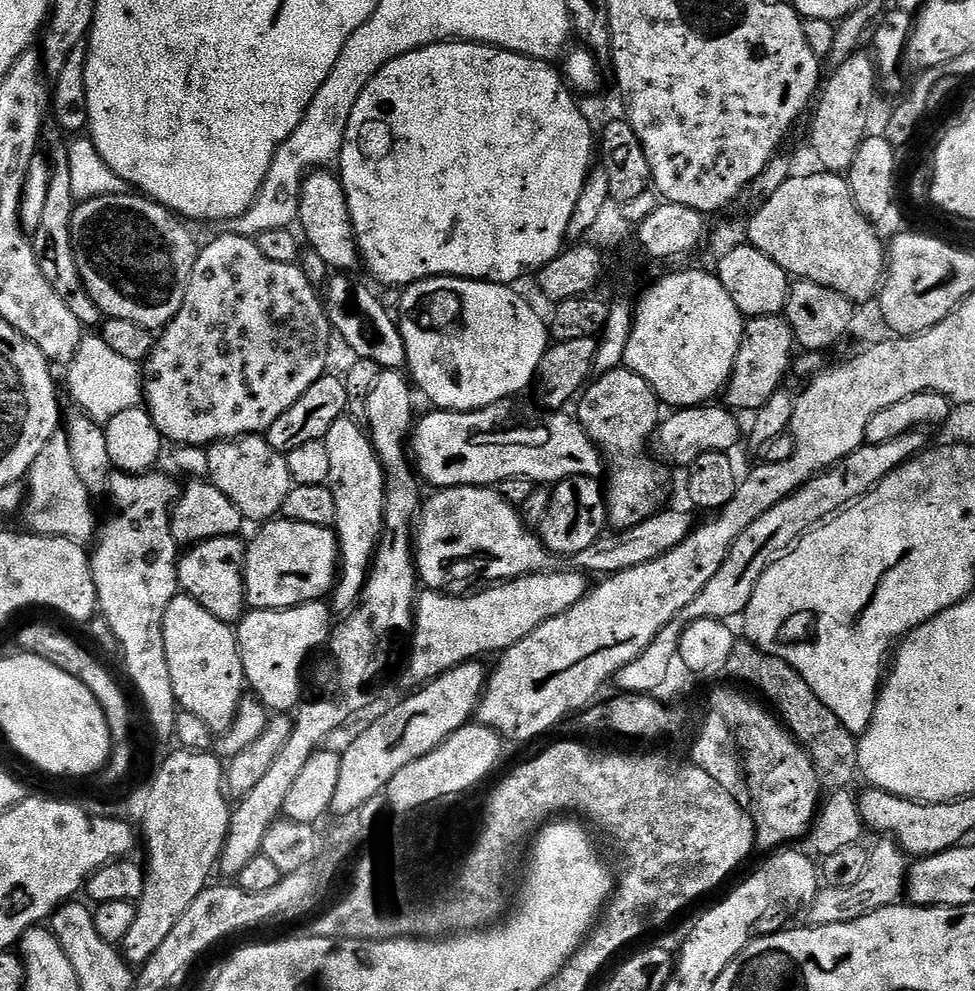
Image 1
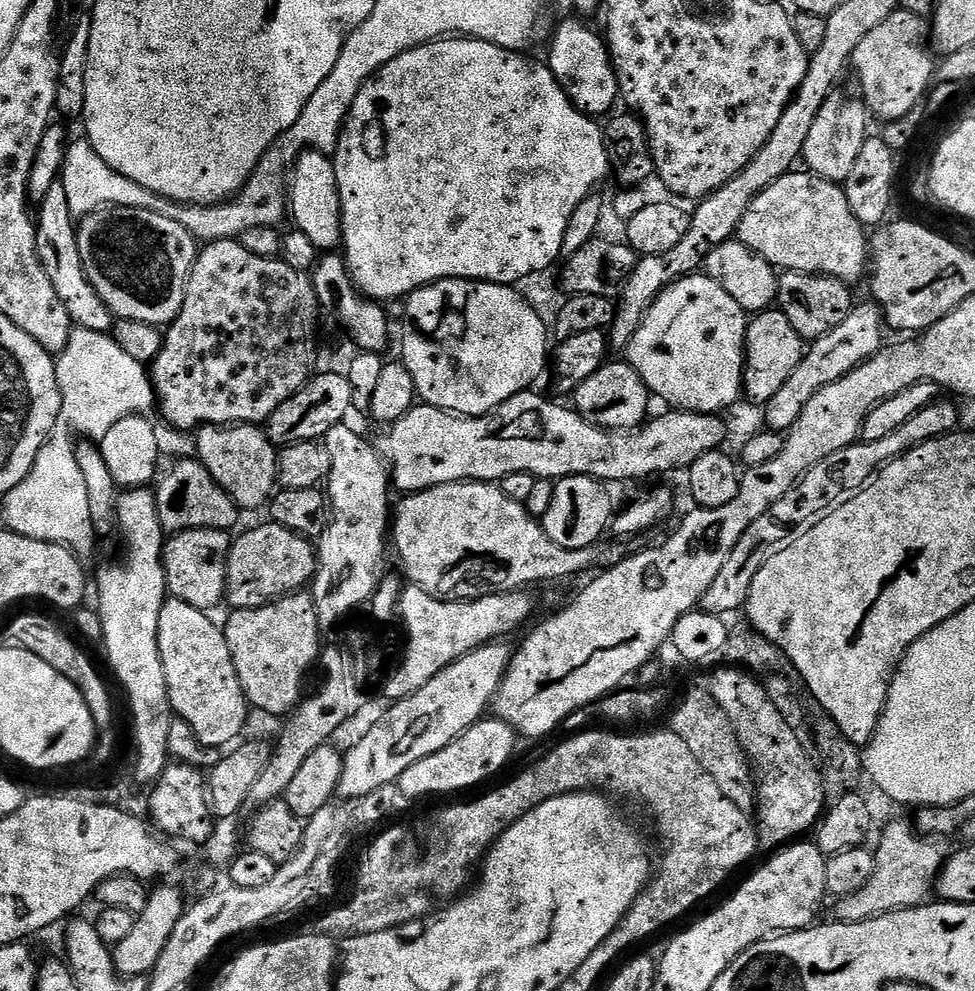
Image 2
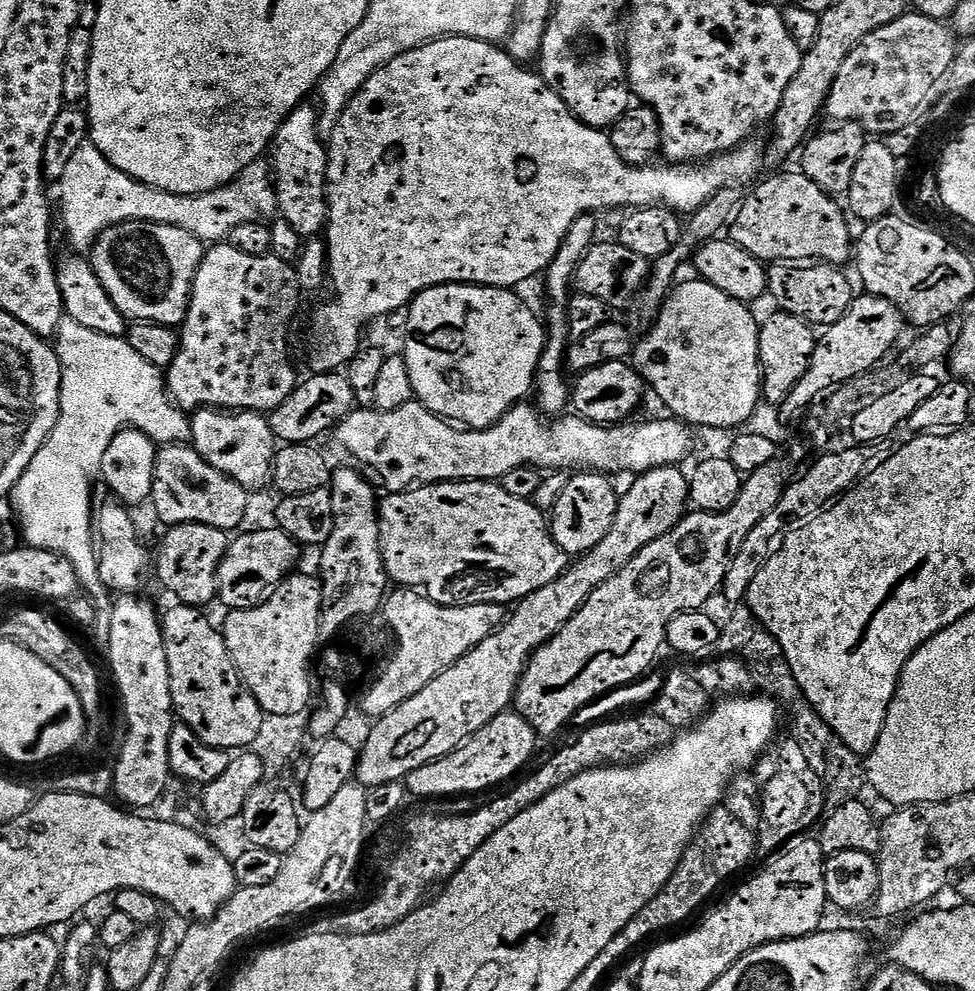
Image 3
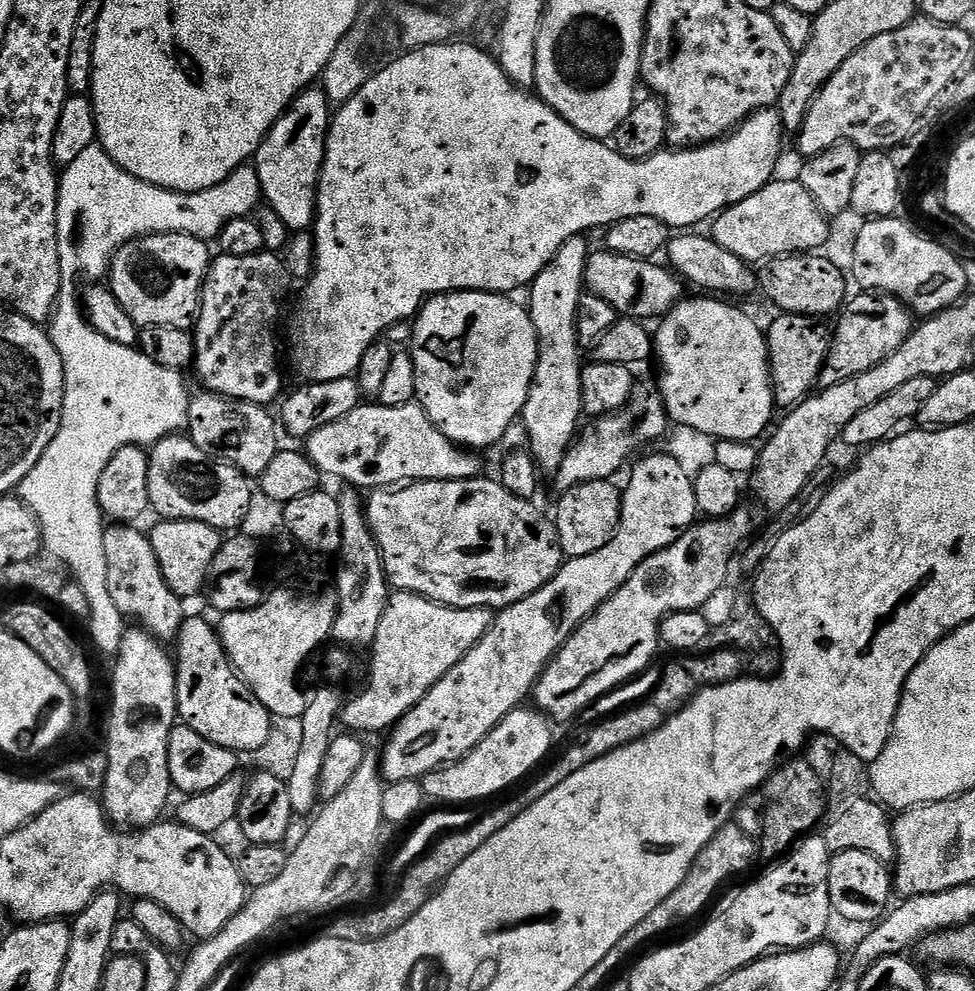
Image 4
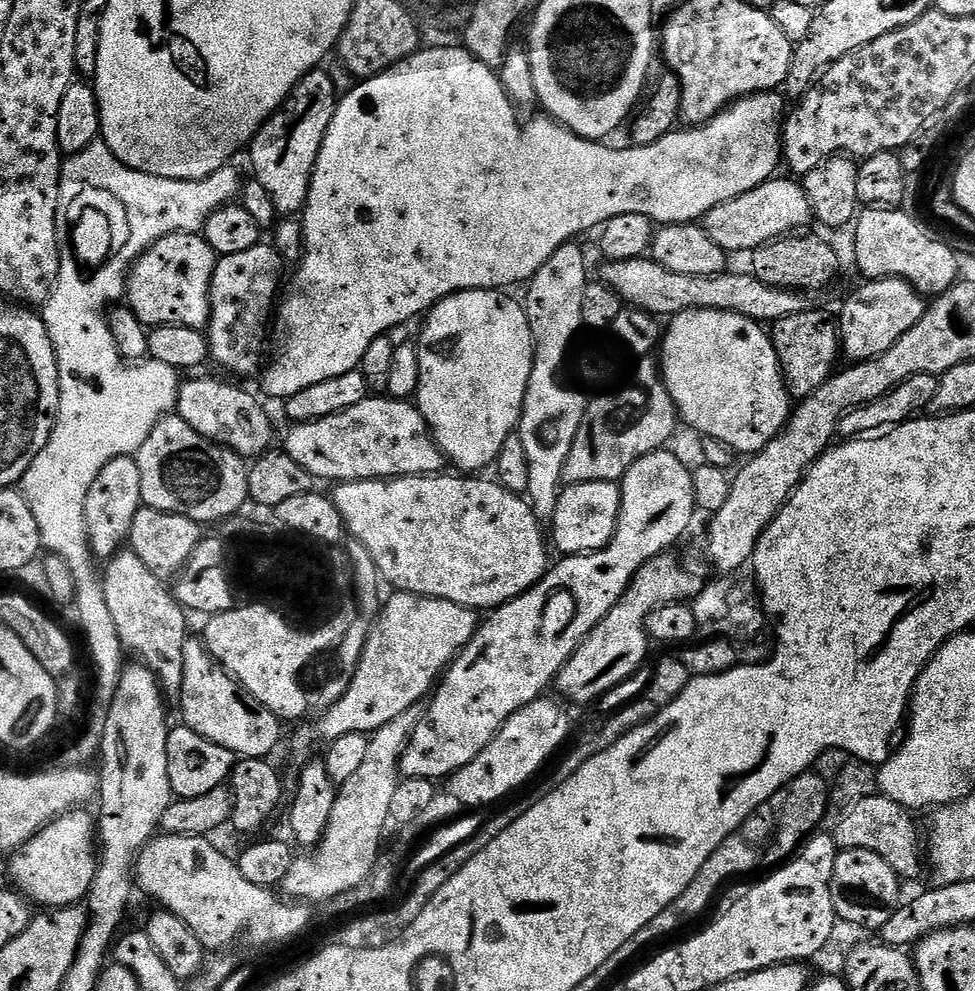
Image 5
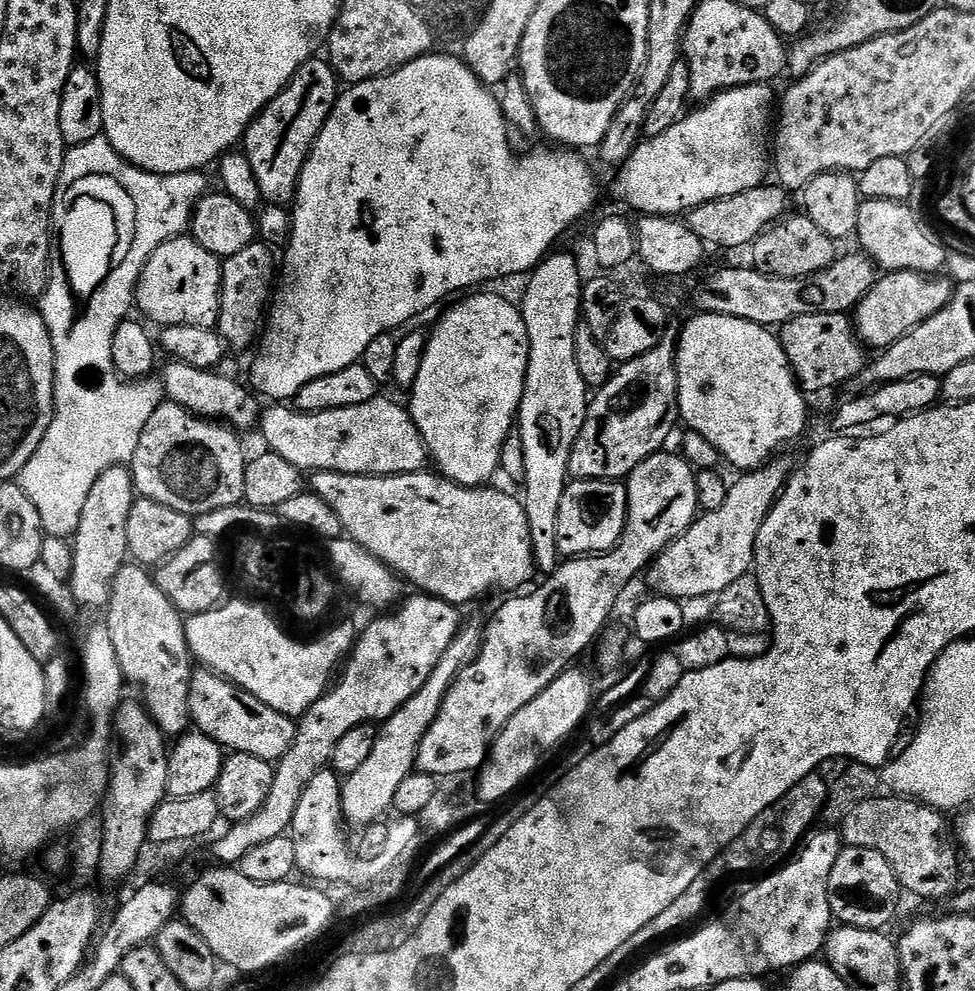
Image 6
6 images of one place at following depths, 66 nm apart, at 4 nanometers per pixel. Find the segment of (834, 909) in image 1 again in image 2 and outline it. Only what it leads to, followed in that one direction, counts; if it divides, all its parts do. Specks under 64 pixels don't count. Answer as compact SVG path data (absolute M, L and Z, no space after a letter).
M911 819L890 821L880 836L880 849L874 852L876 865L870 882L862 890L835 901L835 919L841 924L857 924L925 903L933 895L936 878L950 855L950 849L944 844L947 843L921 836Z

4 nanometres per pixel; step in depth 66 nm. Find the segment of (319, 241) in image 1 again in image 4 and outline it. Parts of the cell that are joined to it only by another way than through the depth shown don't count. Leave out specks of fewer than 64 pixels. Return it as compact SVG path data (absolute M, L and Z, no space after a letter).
M309 86L296 97L292 107L280 117L256 151L254 167L264 188L263 199L267 207L272 208L282 222L286 222L289 233L309 231L316 223L316 195L320 189L320 172L324 168L324 150L333 115L334 108L328 103L324 88Z

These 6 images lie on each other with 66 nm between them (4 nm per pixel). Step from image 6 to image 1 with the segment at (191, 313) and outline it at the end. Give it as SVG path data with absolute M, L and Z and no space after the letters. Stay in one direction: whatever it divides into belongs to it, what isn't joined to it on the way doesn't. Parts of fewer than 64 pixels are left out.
M129 194L99 196L98 198L90 198L89 200L81 200L77 203L74 214L72 215L72 249L74 250L74 258L78 266L78 274L82 278L88 296L99 306L101 313L103 313L105 317L122 318L126 322L134 322L143 328L163 330L165 326L172 321L174 314L178 314L178 310L186 298L190 274L194 270L194 262L196 261L198 243L196 244L195 238L183 228L185 225L181 223L173 213L169 212L168 209L163 208L161 204L148 199L148 197L143 194L128 195Z

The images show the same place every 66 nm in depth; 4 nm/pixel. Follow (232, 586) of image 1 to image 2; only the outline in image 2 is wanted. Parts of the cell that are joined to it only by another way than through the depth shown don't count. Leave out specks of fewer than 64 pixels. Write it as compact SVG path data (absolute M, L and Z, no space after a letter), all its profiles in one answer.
M199 528L175 533L164 549L169 593L195 608L213 610L220 603L223 605L228 590L228 559L232 554L233 543L233 533L222 528Z

